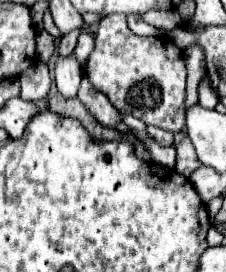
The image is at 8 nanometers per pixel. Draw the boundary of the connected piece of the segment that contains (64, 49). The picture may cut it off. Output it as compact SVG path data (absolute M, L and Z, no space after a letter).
M70 32L68 36L62 36L60 40L60 46L58 46L58 54L64 58L64 56L70 56L76 48L76 40L78 40L78 34L80 32Z

